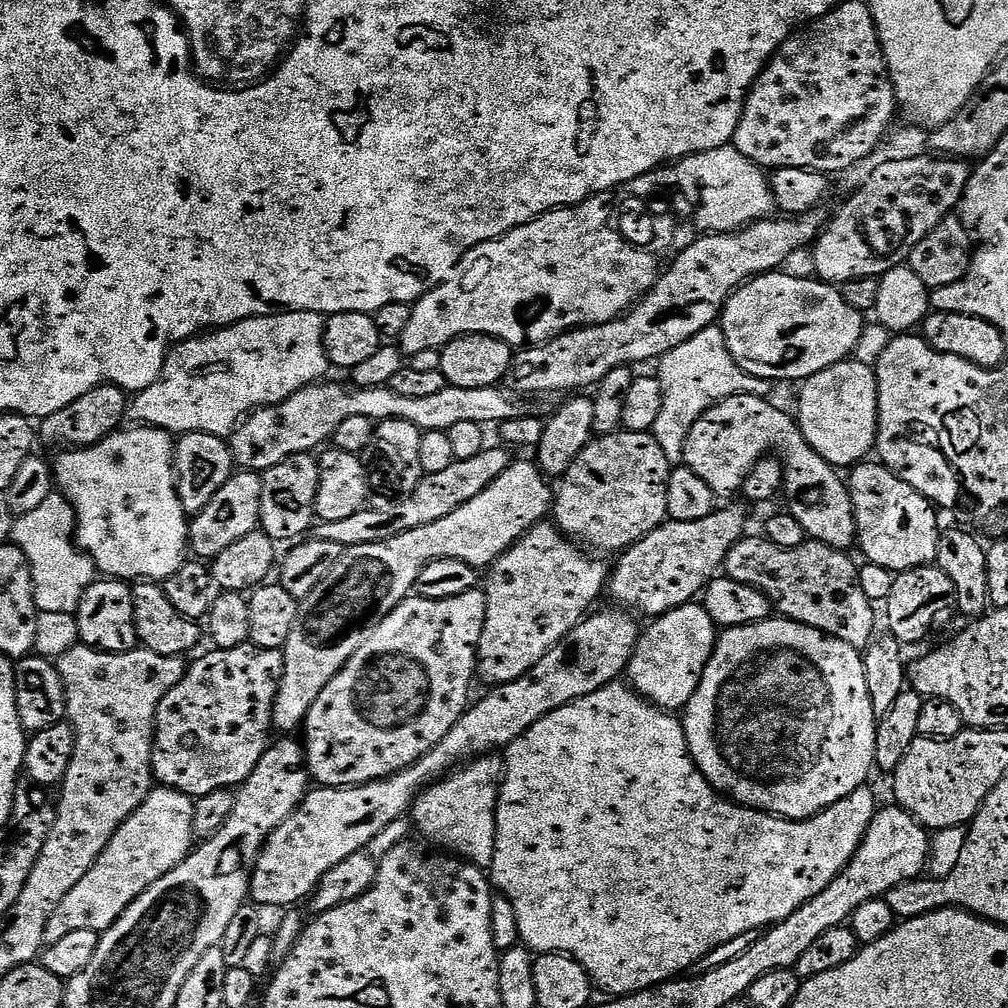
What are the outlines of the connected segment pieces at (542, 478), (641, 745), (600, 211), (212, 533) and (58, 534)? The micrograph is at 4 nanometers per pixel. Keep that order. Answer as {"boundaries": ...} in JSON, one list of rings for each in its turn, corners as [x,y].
{"boundaries":[[[[517,459],[509,464],[508,469],[482,494],[470,498],[468,504],[458,506],[446,518],[438,518],[438,522],[430,522],[430,526],[418,526],[409,532],[398,534],[389,540],[364,544],[355,549],[356,561],[348,568],[348,573],[327,592],[327,587],[321,586],[308,595],[308,599],[300,604],[300,615],[296,617],[294,630],[290,630],[290,638],[284,643],[284,676],[280,680],[280,689],[276,691],[276,701],[272,707],[272,727],[280,734],[292,734],[303,725],[306,714],[322,690],[350,662],[350,658],[374,634],[374,630],[393,610],[413,595],[416,579],[420,571],[432,560],[454,558],[458,562],[466,562],[477,570],[487,569],[496,563],[499,556],[514,547],[527,532],[541,523],[544,516],[553,511],[554,488],[549,477],[535,463]]],[[[613,682],[602,686],[598,690],[594,690],[594,694],[578,698],[574,703],[567,704],[550,714],[546,714],[546,718],[534,722],[534,726],[530,726],[530,730],[526,730],[526,734],[522,734],[514,743],[508,745],[506,751],[503,753],[502,763],[504,774],[500,781],[500,797],[496,799],[496,849],[494,850],[494,858],[492,859],[490,869],[491,883],[494,885],[495,891],[499,895],[505,896],[514,906],[523,947],[536,954],[558,952],[562,956],[571,956],[572,959],[577,960],[585,968],[593,985],[599,991],[601,988],[602,991],[609,992],[607,995],[612,998],[635,994],[647,988],[654,988],[658,984],[664,984],[667,980],[677,979],[681,974],[691,970],[703,956],[710,954],[710,950],[714,950],[718,946],[730,942],[730,938],[738,938],[738,934],[764,930],[771,925],[779,924],[781,920],[790,918],[790,914],[794,914],[794,910],[798,910],[805,902],[813,900],[818,894],[822,894],[822,890],[826,890],[826,886],[830,886],[830,882],[834,882],[834,878],[840,876],[840,871],[852,861],[854,854],[858,850],[858,846],[864,841],[866,830],[878,811],[876,796],[871,792],[871,787],[868,786],[854,790],[854,794],[850,794],[846,798],[834,802],[834,806],[830,806],[824,812],[819,812],[811,820],[785,820],[779,816],[772,815],[771,812],[759,812],[757,808],[745,808],[744,805],[737,804],[725,798],[713,788],[710,781],[698,770],[698,766],[688,749],[681,717],[673,714],[671,711],[657,708],[656,705],[645,700],[635,688],[624,682]]],[[[603,195],[591,196],[590,199],[582,201],[580,204],[573,204],[567,208],[555,208],[553,212],[546,212],[536,220],[528,224],[515,228],[501,236],[499,240],[488,240],[484,244],[479,244],[477,248],[468,253],[467,263],[472,263],[464,273],[459,273],[460,280],[449,278],[444,283],[439,284],[416,301],[412,305],[410,322],[406,324],[406,330],[398,338],[398,347],[405,357],[411,358],[414,354],[422,354],[422,350],[442,350],[452,340],[457,340],[459,336],[495,336],[497,340],[503,340],[505,344],[512,345],[513,349],[520,350],[525,346],[539,346],[547,344],[549,340],[554,340],[558,336],[563,336],[566,332],[571,332],[573,328],[581,323],[579,312],[596,312],[599,308],[620,308],[616,310],[628,310],[640,303],[647,296],[649,290],[656,285],[658,271],[656,272],[656,260],[651,256],[652,252],[647,248],[636,248],[628,240],[624,239],[619,231],[611,228],[612,220],[608,217],[608,204]]],[[[247,470],[237,471],[226,482],[226,486],[222,486],[222,490],[214,494],[210,506],[206,506],[197,516],[191,517],[188,525],[188,542],[191,551],[201,561],[212,561],[215,556],[222,554],[222,550],[226,550],[226,546],[234,546],[238,538],[246,538],[246,534],[257,531],[261,506],[261,473]]],[[[53,490],[50,498],[38,506],[38,510],[30,510],[30,514],[15,517],[10,540],[24,551],[26,562],[30,562],[34,598],[40,612],[75,613],[82,602],[84,591],[98,579],[95,562],[78,547],[75,534],[76,511],[59,490]]]]}

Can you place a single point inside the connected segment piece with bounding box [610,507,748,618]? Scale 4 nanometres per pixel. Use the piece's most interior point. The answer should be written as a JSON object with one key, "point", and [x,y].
{"point":[672,566]}

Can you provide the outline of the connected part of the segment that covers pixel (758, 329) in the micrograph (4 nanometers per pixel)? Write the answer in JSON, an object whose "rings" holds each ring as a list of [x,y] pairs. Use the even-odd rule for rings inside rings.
{"rings":[[[784,270],[765,272],[762,276],[752,277],[747,284],[740,285],[724,303],[718,320],[719,327],[724,329],[726,346],[736,359],[736,365],[759,380],[806,381],[814,374],[849,359],[864,336],[865,313],[850,306],[839,287],[825,284],[819,278],[799,280],[786,273]]]}

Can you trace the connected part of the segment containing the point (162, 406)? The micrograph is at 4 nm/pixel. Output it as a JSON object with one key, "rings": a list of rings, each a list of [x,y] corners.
{"rings":[[[277,312],[270,316],[255,316],[239,320],[226,328],[217,328],[190,340],[181,340],[169,351],[162,374],[146,390],[135,393],[130,400],[133,421],[164,432],[183,434],[205,432],[225,438],[257,408],[280,404],[298,390],[323,381],[330,372],[328,355],[324,349],[326,320],[319,312]]]}

